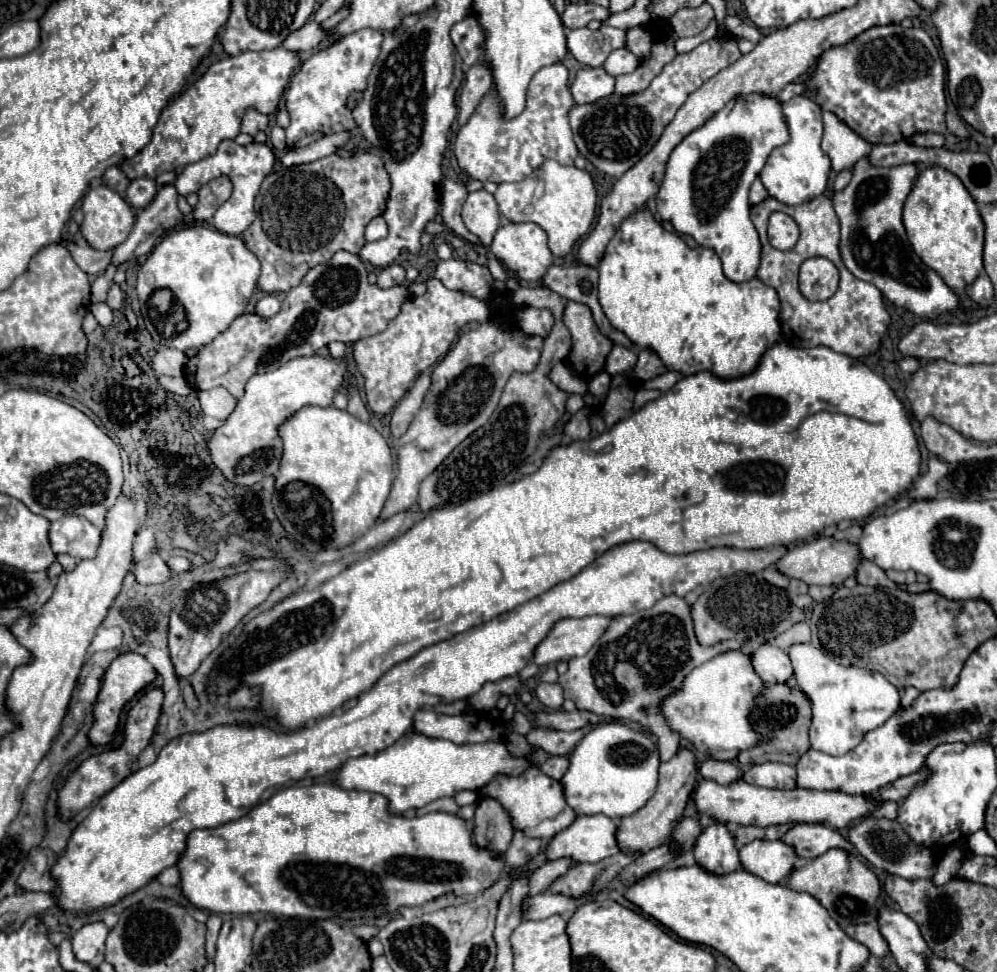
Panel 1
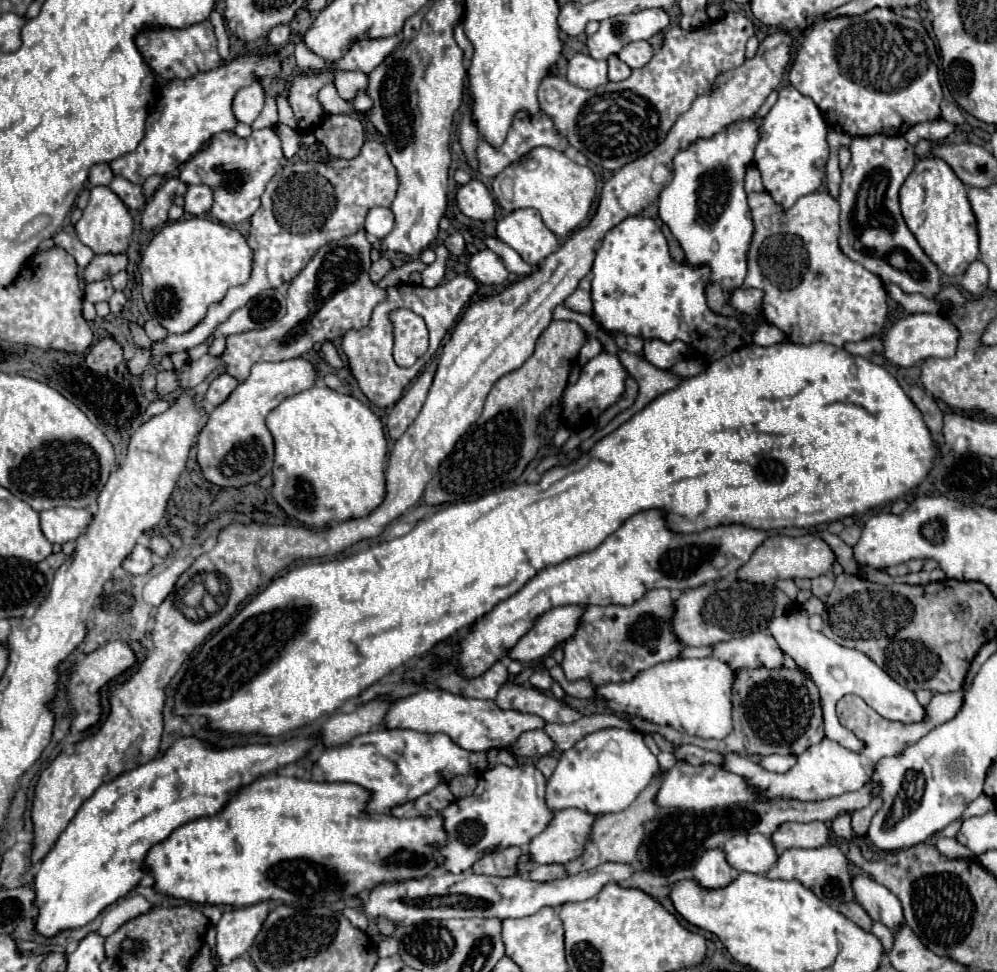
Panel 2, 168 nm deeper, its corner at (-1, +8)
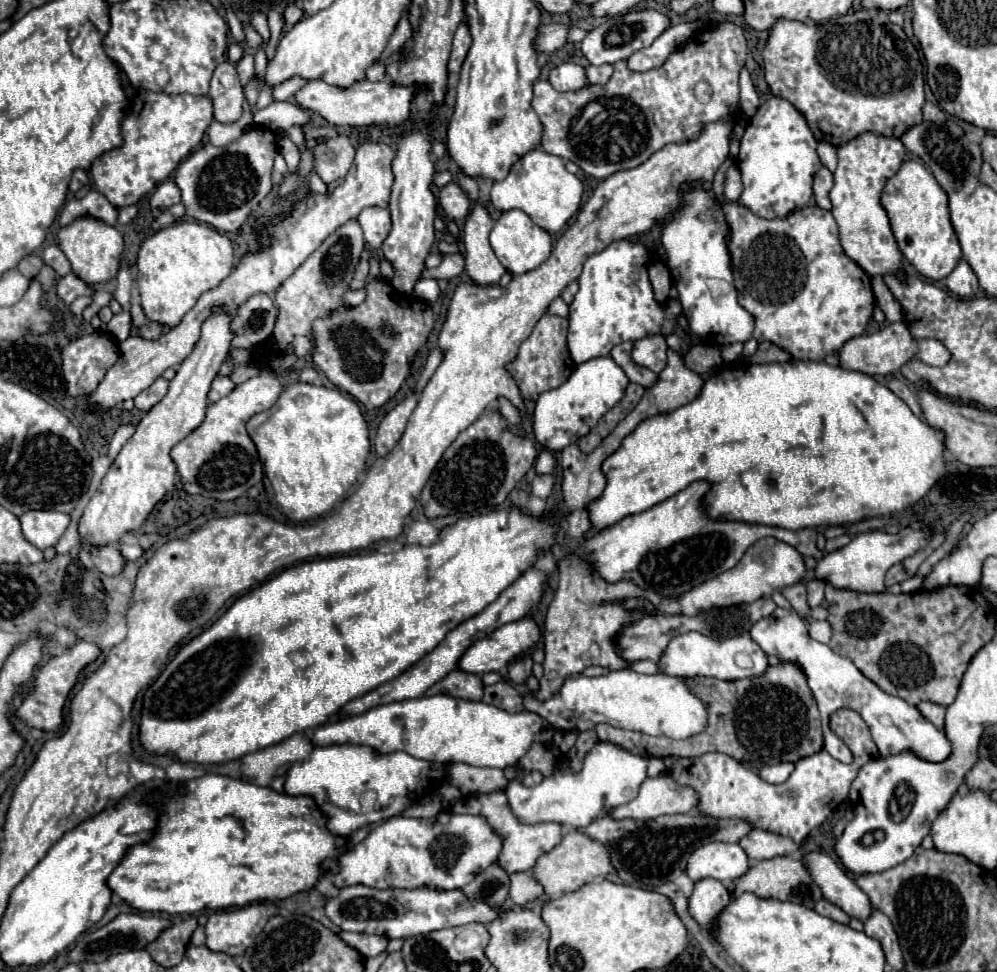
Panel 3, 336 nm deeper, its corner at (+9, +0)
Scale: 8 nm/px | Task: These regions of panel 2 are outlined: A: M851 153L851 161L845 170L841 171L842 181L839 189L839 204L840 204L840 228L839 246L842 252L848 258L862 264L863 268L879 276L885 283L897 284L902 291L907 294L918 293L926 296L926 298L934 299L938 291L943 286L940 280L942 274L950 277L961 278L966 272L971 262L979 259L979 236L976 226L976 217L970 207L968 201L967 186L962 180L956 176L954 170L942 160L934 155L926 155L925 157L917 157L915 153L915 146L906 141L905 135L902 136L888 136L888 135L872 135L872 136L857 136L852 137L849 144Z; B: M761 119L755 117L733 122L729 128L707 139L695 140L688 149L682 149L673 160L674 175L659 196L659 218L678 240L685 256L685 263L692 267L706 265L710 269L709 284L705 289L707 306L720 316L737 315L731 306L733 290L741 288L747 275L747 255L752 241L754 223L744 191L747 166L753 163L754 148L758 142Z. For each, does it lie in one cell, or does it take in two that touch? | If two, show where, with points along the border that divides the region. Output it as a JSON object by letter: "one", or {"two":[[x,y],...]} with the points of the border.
{"A":{"two":[[918,158],[898,191],[900,213],[921,249],[942,273]]},"B":"one"}

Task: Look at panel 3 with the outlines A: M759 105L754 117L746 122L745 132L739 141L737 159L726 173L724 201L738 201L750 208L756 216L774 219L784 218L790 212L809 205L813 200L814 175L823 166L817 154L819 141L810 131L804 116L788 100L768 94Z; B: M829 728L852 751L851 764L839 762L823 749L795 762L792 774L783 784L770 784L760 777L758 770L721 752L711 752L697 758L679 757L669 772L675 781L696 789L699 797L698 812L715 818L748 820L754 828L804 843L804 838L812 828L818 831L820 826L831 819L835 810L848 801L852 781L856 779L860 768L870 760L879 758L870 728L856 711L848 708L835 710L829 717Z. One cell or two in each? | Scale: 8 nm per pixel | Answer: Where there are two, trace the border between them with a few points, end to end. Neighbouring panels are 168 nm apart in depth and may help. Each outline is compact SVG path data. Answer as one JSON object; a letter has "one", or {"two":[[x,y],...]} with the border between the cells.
{"A":{"two":[[734,161],[739,170],[743,186],[741,194],[736,200]]},"B":"one"}

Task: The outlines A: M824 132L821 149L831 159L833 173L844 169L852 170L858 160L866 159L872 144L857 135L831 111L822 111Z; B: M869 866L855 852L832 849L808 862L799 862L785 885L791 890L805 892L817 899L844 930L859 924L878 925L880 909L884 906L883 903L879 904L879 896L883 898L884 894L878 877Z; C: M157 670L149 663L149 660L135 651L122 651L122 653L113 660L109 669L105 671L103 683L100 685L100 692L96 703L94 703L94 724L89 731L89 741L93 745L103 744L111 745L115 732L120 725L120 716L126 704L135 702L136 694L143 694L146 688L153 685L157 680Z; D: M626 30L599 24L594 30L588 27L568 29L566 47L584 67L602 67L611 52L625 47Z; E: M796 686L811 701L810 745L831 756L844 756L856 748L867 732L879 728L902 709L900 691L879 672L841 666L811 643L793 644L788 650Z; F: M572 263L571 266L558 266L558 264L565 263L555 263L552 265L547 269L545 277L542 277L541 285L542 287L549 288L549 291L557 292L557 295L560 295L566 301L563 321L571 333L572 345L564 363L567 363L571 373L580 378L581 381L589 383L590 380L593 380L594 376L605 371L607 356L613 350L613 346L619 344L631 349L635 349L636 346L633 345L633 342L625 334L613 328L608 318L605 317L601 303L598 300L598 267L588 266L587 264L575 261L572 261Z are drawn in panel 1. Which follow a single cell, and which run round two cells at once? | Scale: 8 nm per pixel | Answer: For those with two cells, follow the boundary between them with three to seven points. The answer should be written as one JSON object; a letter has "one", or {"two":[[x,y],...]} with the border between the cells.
{"A":"one","B":"one","C":"one","D":"one","E":"one","F":{"two":[[566,301],[572,300],[584,303],[590,310],[597,327],[615,345]]}}

